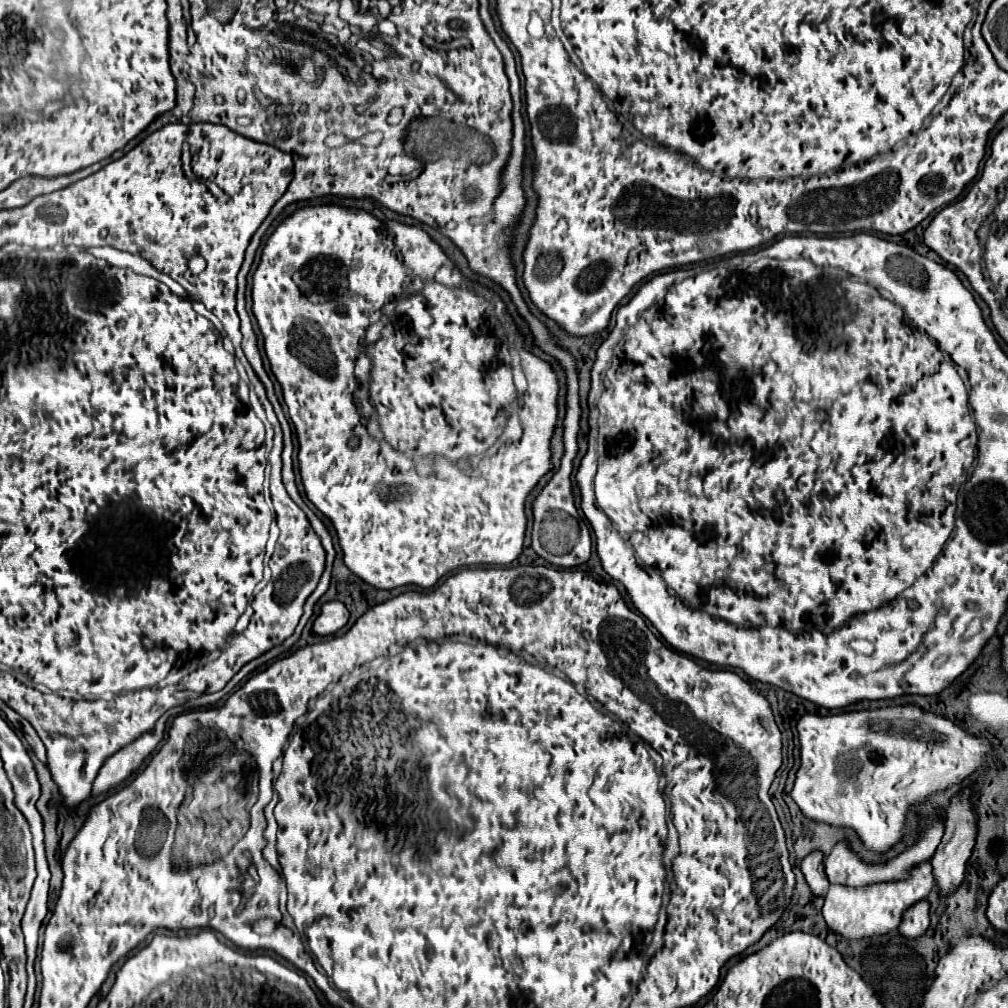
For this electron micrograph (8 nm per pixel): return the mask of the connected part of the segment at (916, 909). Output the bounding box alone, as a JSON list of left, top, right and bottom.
[898,899,930,937]

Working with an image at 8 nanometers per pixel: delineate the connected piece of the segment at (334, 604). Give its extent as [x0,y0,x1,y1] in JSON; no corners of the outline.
[314,601,348,635]

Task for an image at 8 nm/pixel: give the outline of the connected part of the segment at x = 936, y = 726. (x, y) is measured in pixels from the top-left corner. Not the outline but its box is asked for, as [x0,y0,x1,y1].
[792,705,992,851]

